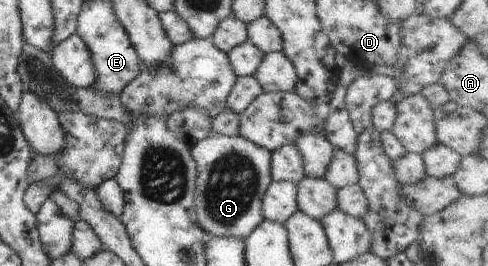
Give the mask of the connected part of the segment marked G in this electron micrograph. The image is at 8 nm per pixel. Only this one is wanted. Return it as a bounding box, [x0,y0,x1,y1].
[190,133,271,240]

